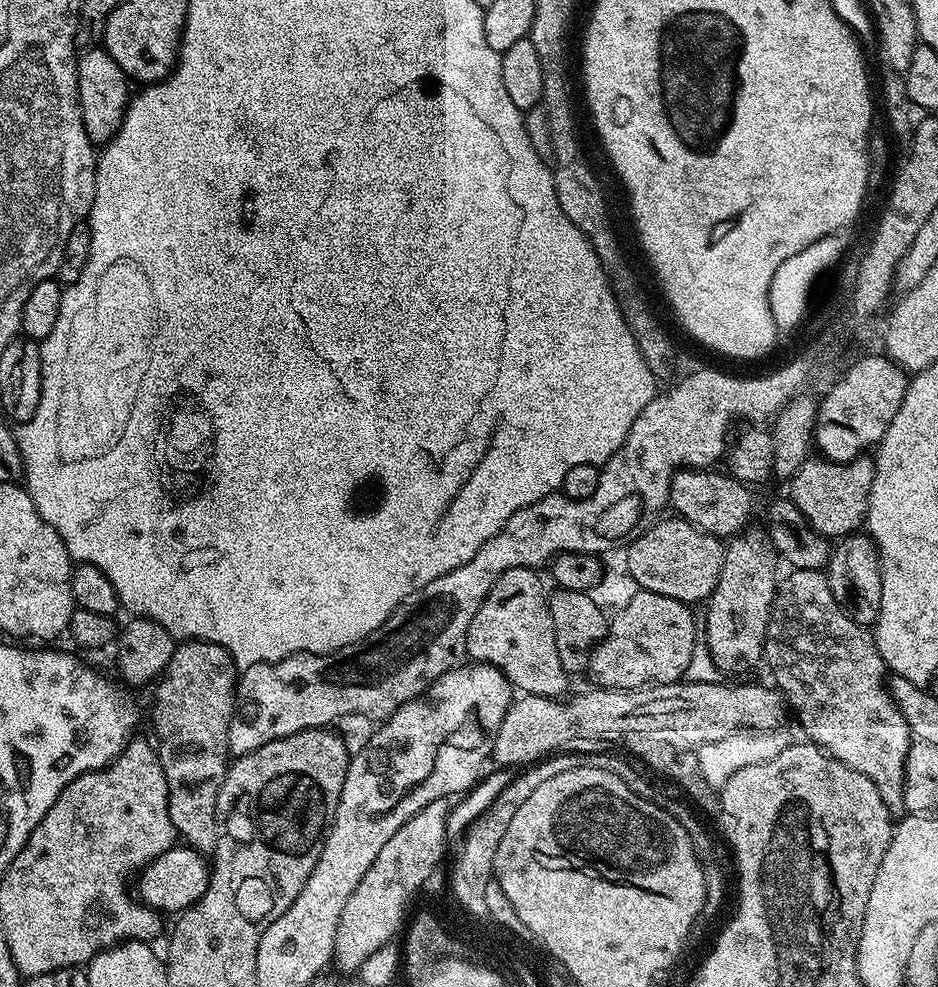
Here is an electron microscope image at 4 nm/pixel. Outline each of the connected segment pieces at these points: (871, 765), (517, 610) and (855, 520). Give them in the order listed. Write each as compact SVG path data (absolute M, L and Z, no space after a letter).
M797 568L789 571L789 576L779 581L776 596L773 598L771 616L768 622L768 629L765 632L763 663L768 663L768 668L772 671L771 683L782 693L784 703L789 709L792 708L800 715L800 724L804 727L804 732L809 741L817 744L823 752L827 752L829 756L833 756L838 762L842 762L846 766L850 766L854 770L858 770L858 774L866 774L866 778L870 778L870 782L874 782L874 786L878 790L878 794L882 794L882 802L886 802L888 811L896 814L904 808L904 771L906 770L906 758L908 751L914 743L914 737L910 726L906 726L906 718L902 718L902 714L898 710L898 706L892 701L892 695L889 694L886 684L886 669L884 660L878 654L876 649L876 637L865 625L860 624L857 620L851 620L845 612L844 608L836 599L828 585L828 577L819 568Z
M515 568L506 570L498 582L486 594L478 614L470 618L470 630L466 630L466 656L478 664L492 664L511 682L513 689L529 696L550 696L560 698L569 691L570 673L558 659L558 646L554 638L554 618L550 618L549 593L544 592L540 581L541 573L534 568Z
M868 454L845 464L836 464L823 458L809 458L791 477L790 499L796 503L806 522L820 536L851 536L859 529L856 528L859 524L861 527L865 523L868 514L868 495L874 482L875 469L873 457Z

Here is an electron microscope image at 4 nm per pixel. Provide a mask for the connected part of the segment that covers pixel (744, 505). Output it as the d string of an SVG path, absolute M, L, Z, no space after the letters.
M680 470L672 478L672 495L670 497L671 507L676 507L675 515L681 520L687 520L696 528L717 538L736 537L749 527L748 519L752 516L752 496L749 485L740 483L732 475L717 470Z

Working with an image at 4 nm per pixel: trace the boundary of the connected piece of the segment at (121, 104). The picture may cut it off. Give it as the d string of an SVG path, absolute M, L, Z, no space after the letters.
M88 46L79 53L76 61L76 85L80 95L80 113L84 129L93 145L103 146L118 134L124 121L124 112L130 99L128 75L114 62L114 58L103 46Z

